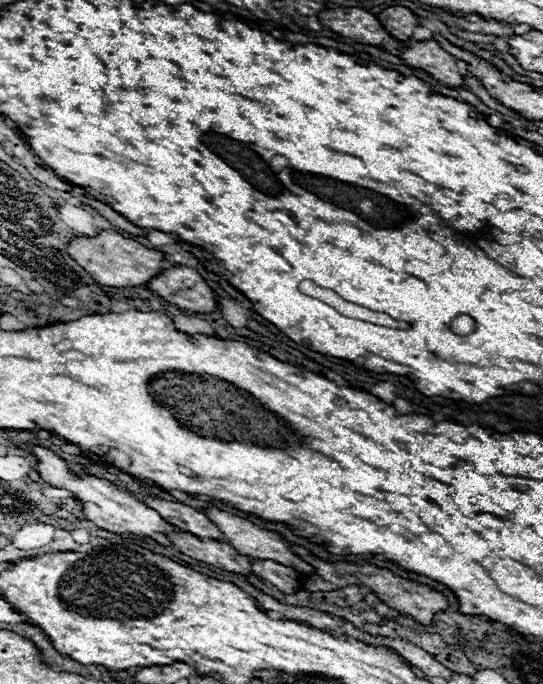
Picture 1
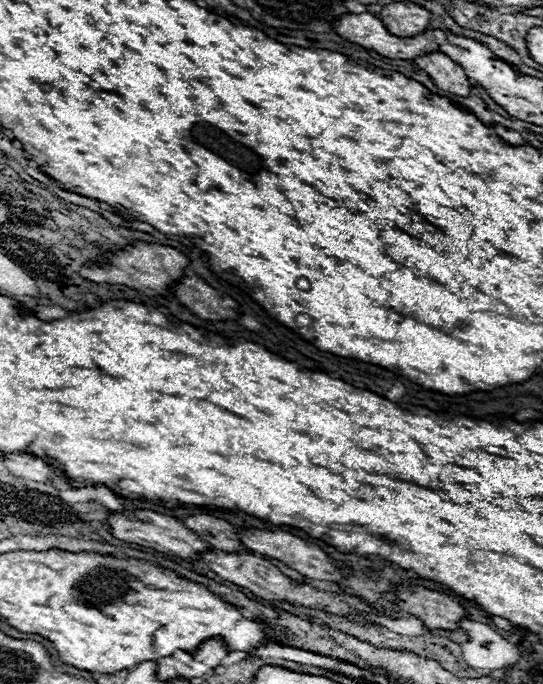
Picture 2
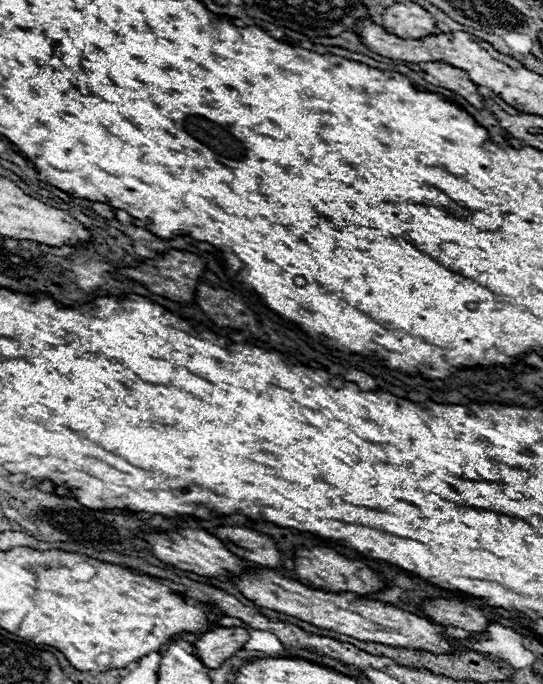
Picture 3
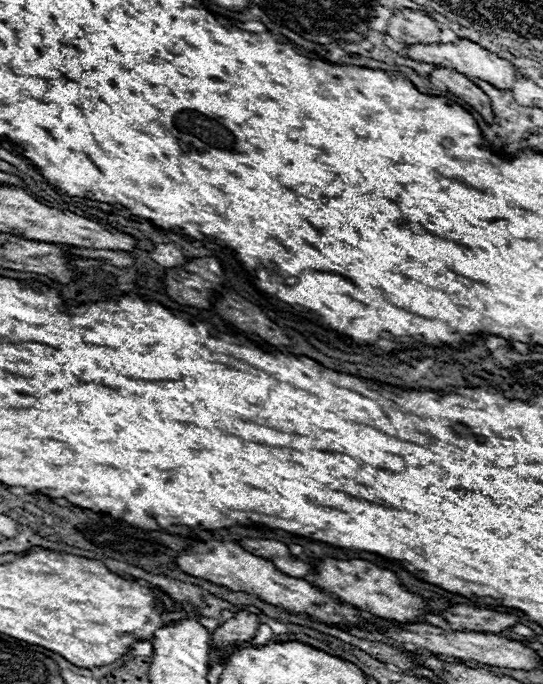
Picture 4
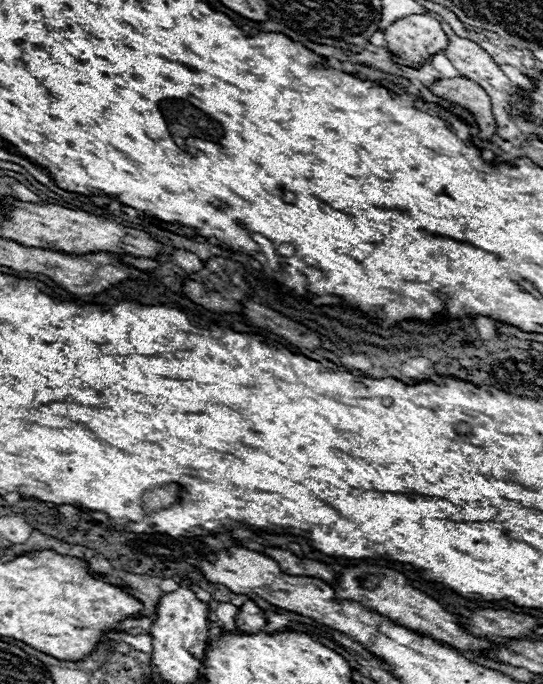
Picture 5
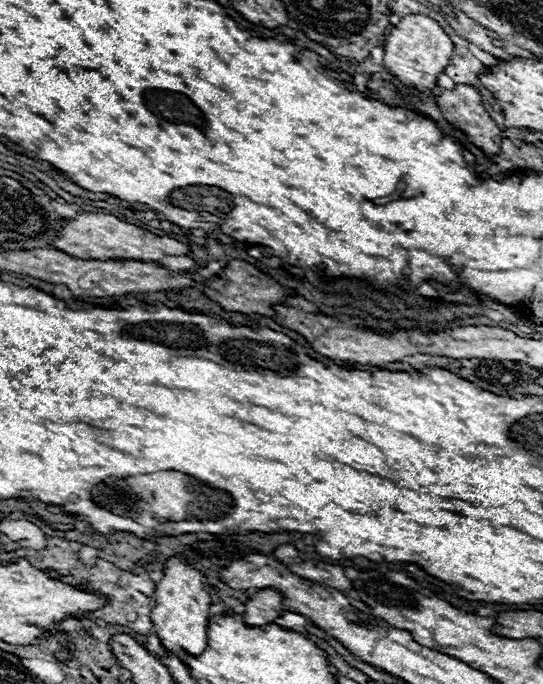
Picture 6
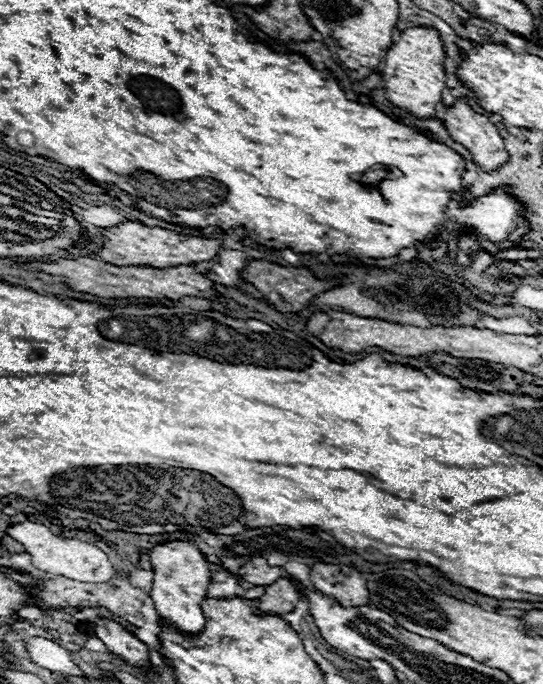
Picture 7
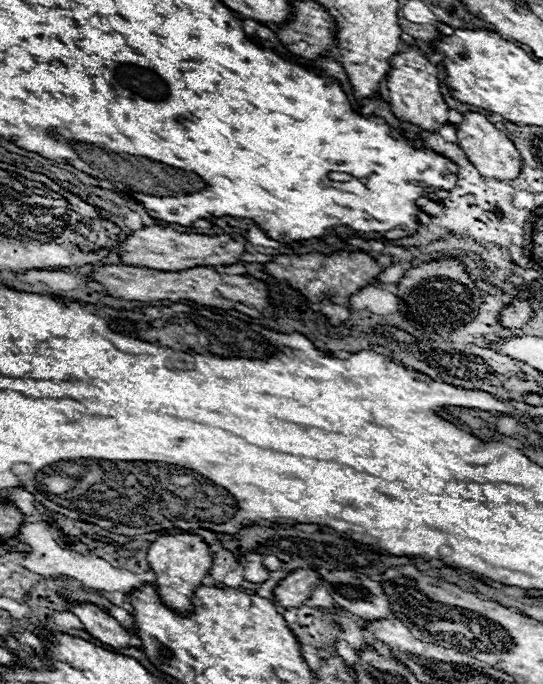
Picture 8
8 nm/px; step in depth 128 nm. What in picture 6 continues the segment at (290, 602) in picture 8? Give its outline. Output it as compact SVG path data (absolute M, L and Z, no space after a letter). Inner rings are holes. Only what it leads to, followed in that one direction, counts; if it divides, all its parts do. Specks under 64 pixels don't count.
M260 590L252 600L246 602L244 622L248 626L264 626L274 622L286 608L282 606L282 596L276 590Z

